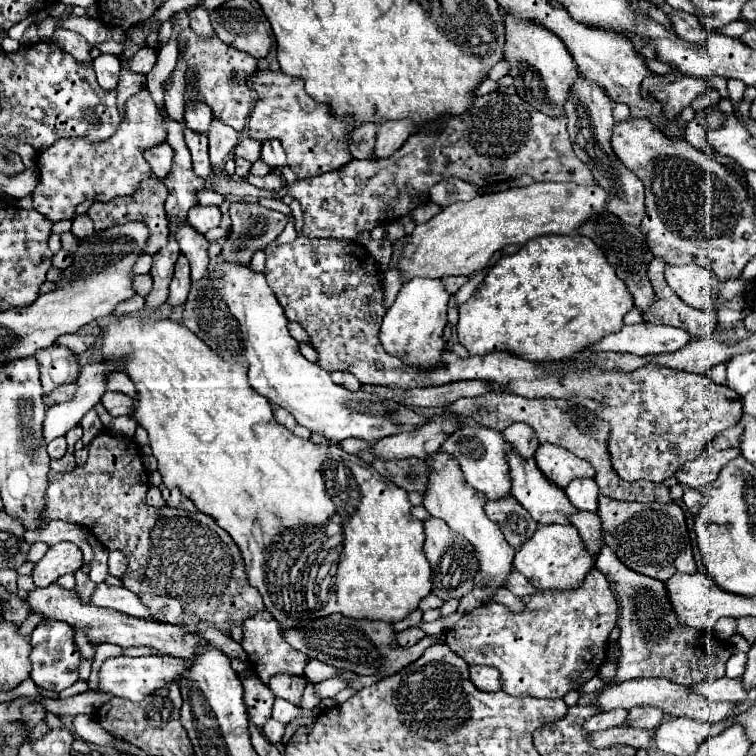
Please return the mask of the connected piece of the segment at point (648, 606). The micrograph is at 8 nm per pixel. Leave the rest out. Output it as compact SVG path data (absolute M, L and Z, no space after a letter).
M602 544L602 552L596 558L596 568L606 576L614 592L618 602L618 626L622 630L618 638L622 658L618 660L618 672L612 682L632 678L666 678L680 686L692 686L702 680L718 680L724 676L726 662L734 650L726 644L726 652L712 652L712 658L708 658L698 644L698 630L682 626L676 620L664 582L626 568L606 544Z

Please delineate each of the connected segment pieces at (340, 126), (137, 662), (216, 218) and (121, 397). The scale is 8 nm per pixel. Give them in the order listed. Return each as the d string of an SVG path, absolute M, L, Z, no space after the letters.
M256 70L248 78L248 86L258 94L250 114L248 134L260 142L278 138L286 152L288 166L298 178L314 178L324 172L338 170L352 160L348 152L348 132L354 128L354 124L346 118L332 116L324 104L314 102L306 94L300 78L284 72Z
M148 654L148 656L140 656L140 658L132 658L132 656L108 658L100 668L98 690L112 692L114 696L122 696L132 702L140 702L146 696L150 696L152 692L156 692L158 688L164 688L166 684L178 682L190 670L190 666L192 664L188 660L170 658L166 654Z
M196 204L188 212L188 222L198 232L206 234L210 228L216 228L220 224L220 210L218 210L218 206L200 206L200 204Z
M106 392L102 396L102 404L112 416L132 416L134 414L134 400L122 392Z

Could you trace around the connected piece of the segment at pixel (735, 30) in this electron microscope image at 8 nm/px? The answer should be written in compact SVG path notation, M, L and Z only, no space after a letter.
M732 22L732 24L728 24L728 26L724 26L724 28L720 28L718 32L720 34L724 34L724 36L732 36L732 38L740 38L746 30L748 30L748 22Z

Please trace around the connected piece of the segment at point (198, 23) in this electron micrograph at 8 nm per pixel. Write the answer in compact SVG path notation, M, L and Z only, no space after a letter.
M196 8L190 12L190 28L194 28L196 36L200 36L200 38L212 38L214 36L214 28L212 28L208 12L204 8Z

